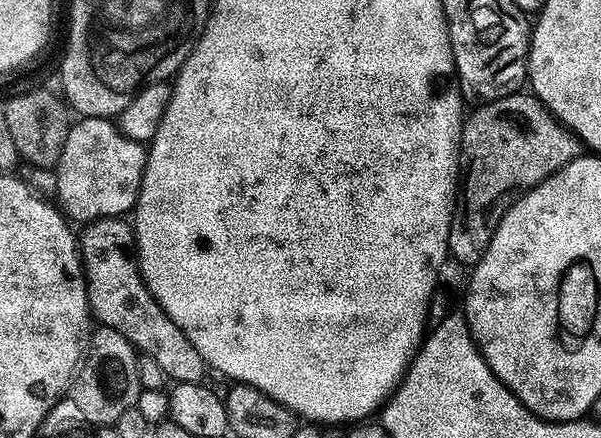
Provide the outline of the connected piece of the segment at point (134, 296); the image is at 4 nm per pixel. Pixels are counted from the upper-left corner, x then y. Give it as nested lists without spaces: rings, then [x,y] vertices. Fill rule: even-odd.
[[[105,217],[99,221],[89,222],[86,229],[78,237],[78,251],[82,259],[82,273],[86,276],[86,294],[93,320],[99,326],[116,331],[128,339],[139,354],[146,354],[156,359],[171,382],[196,381],[201,382],[208,373],[206,360],[192,347],[188,335],[168,319],[166,312],[156,303],[156,299],[148,291],[142,273],[138,270],[138,258],[134,248],[134,230],[129,220],[122,217]]]

